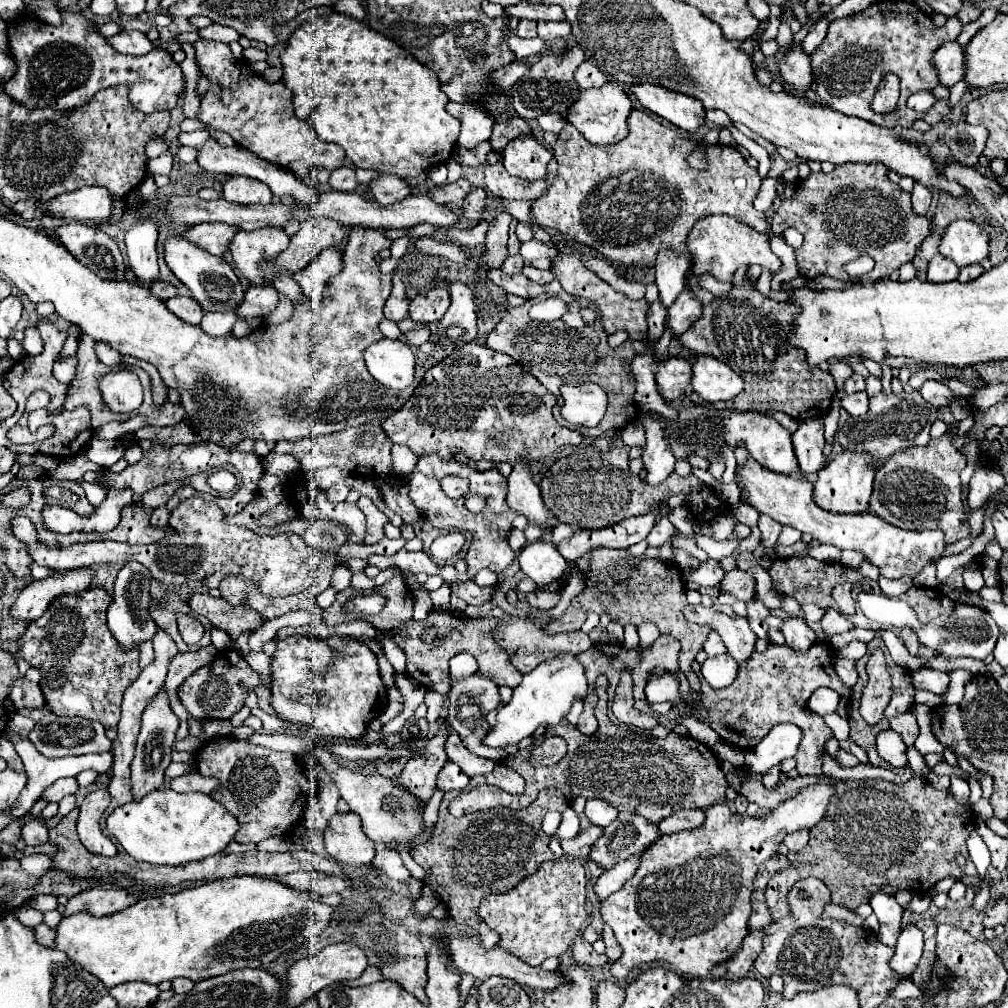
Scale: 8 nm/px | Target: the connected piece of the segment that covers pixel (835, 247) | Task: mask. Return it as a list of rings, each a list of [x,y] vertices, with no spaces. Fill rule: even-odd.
[[[841,164],[841,166],[837,166],[837,168],[835,168],[835,170],[833,170],[833,172],[829,172],[829,174],[825,174],[825,172],[811,172],[811,174],[809,174],[809,176],[807,176],[807,178],[805,178],[805,180],[801,180],[801,182],[799,182],[799,184],[797,184],[797,188],[795,188],[795,194],[793,194],[793,198],[783,198],[783,202],[781,202],[781,206],[779,206],[779,208],[777,208],[777,210],[775,210],[775,214],[773,214],[773,220],[771,220],[771,232],[773,232],[773,234],[775,234],[775,236],[781,236],[781,234],[783,234],[783,230],[787,230],[787,228],[797,228],[797,230],[799,230],[799,220],[801,220],[801,234],[803,234],[803,238],[805,238],[805,240],[803,240],[803,246],[801,246],[801,248],[799,248],[799,250],[797,250],[797,254],[795,254],[795,256],[797,256],[797,266],[799,266],[799,274],[801,274],[801,276],[805,276],[805,278],[809,278],[809,280],[811,280],[811,278],[815,278],[815,276],[819,276],[819,274],[829,274],[829,276],[833,276],[833,278],[839,278],[839,280],[845,280],[845,282],[847,282],[847,280],[851,280],[851,282],[857,282],[857,280],[859,280],[859,282],[875,282],[875,280],[881,280],[881,278],[887,278],[887,276],[889,276],[889,274],[891,274],[891,272],[895,272],[895,270],[897,270],[897,268],[899,268],[899,266],[901,266],[901,264],[907,264],[907,262],[911,262],[911,260],[913,260],[913,258],[915,258],[915,254],[917,254],[917,250],[919,250],[919,246],[921,246],[921,242],[923,242],[923,240],[925,240],[925,238],[927,238],[927,236],[929,236],[929,234],[931,234],[931,218],[929,218],[929,216],[919,216],[919,214],[915,214],[915,210],[913,210],[913,208],[911,208],[911,196],[909,196],[909,194],[907,194],[907,192],[903,192],[903,190],[901,190],[901,188],[899,188],[899,184],[893,184],[893,182],[891,182],[891,180],[889,180],[889,176],[887,176],[887,168],[885,168],[885,166],[879,166],[879,164]],[[859,256],[871,256],[871,258],[873,258],[873,260],[875,260],[875,268],[873,268],[873,270],[871,270],[871,272],[867,272],[867,274],[863,274],[863,276],[861,276],[861,278],[857,278],[857,280],[853,280],[853,278],[851,278],[851,276],[845,276],[845,274],[843,274],[843,266],[845,266],[845,264],[847,264],[847,262],[851,262],[851,260],[855,260],[855,258],[859,258]]]

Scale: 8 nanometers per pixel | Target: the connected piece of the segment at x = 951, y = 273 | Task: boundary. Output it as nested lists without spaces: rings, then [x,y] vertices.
[[[941,254],[931,258],[927,270],[927,282],[951,282],[957,280],[957,276],[959,276],[959,268],[955,266],[953,260],[947,260]]]

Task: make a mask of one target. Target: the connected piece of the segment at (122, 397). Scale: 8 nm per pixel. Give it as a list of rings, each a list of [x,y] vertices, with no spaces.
[[[129,370],[103,374],[99,378],[99,390],[105,406],[109,406],[109,410],[115,414],[129,414],[143,402],[139,378]]]

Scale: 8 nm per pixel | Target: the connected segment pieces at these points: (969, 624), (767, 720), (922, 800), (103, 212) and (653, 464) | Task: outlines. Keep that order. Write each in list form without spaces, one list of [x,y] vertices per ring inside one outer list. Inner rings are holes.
[[[955,604],[955,610],[951,616],[933,618],[931,622],[919,626],[915,632],[917,632],[919,642],[923,646],[935,650],[937,656],[975,658],[975,660],[983,660],[985,656],[989,656],[993,652],[997,636],[999,636],[999,628],[997,628],[995,620],[985,610],[981,610],[973,604]]]
[[[769,644],[765,652],[755,652],[747,662],[739,664],[737,678],[731,686],[723,690],[715,690],[701,678],[703,692],[705,692],[705,708],[707,708],[707,718],[703,718],[703,722],[711,726],[723,742],[735,744],[741,750],[753,750],[755,744],[759,744],[775,724],[783,724],[785,720],[797,724],[803,734],[799,750],[795,754],[797,760],[795,768],[799,776],[823,774],[821,754],[825,752],[825,742],[829,738],[821,738],[821,730],[807,730],[807,726],[801,724],[801,714],[803,708],[807,706],[807,698],[819,686],[835,688],[843,698],[849,696],[849,690],[843,686],[831,668],[833,656],[829,650],[831,648],[827,644],[815,644],[807,652],[795,652],[789,646]],[[825,660],[829,662],[827,668],[825,668]]]
[[[911,778],[903,786],[887,780],[837,780],[831,782],[835,786],[835,794],[827,806],[827,814],[823,822],[811,828],[809,852],[789,854],[793,862],[811,864],[811,876],[821,878],[831,890],[833,902],[843,904],[847,908],[857,908],[865,904],[877,890],[885,890],[887,894],[895,894],[897,890],[911,890],[917,894],[925,894],[939,880],[951,876],[961,880],[963,872],[959,870],[955,856],[963,854],[967,858],[965,874],[977,874],[975,864],[967,856],[967,838],[975,828],[973,814],[961,808],[951,792],[935,790],[927,778]]]
[[[85,186],[71,194],[61,194],[43,208],[55,218],[73,218],[79,222],[103,222],[111,216],[109,192],[101,186]]]
[[[645,414],[641,418],[641,424],[645,428],[645,450],[643,450],[643,462],[647,468],[647,482],[649,484],[661,484],[675,468],[677,458],[671,452],[671,444],[667,442],[667,436],[663,432],[663,420],[659,420],[659,414]]]

